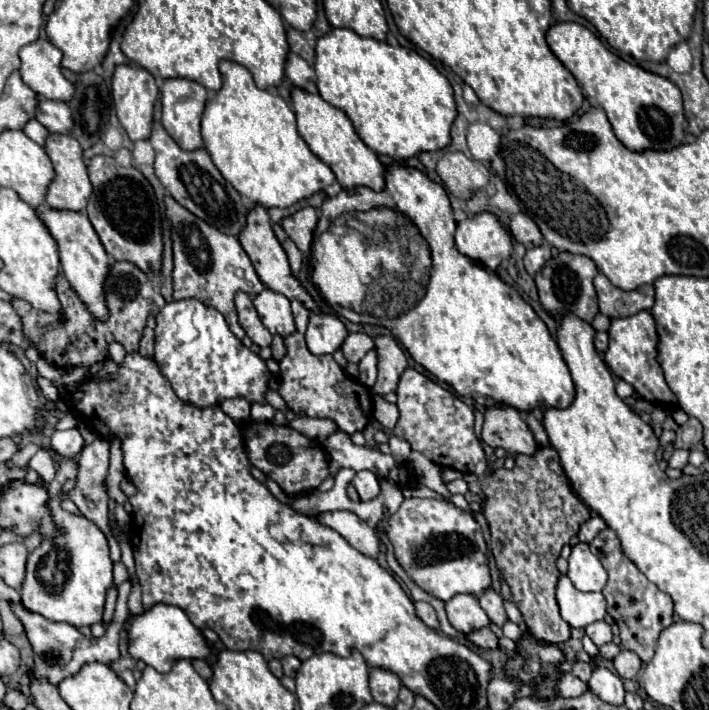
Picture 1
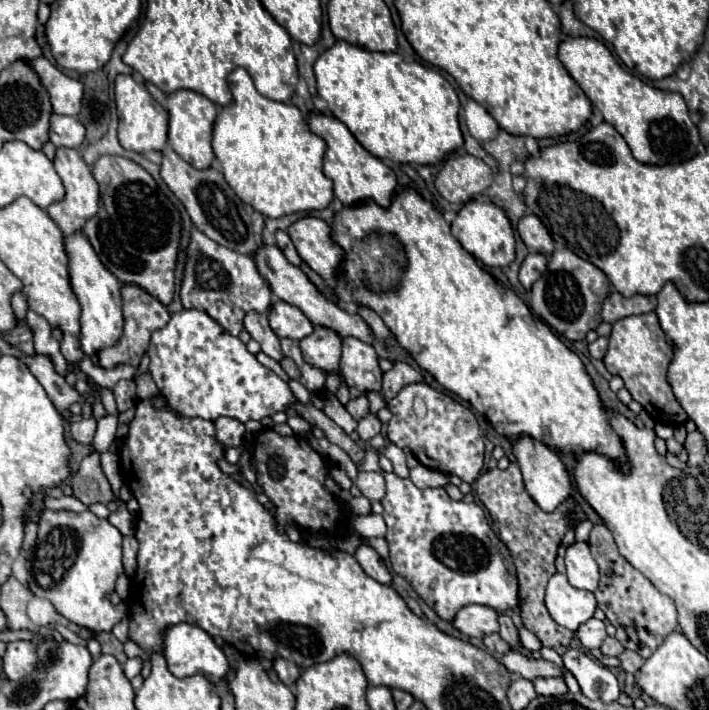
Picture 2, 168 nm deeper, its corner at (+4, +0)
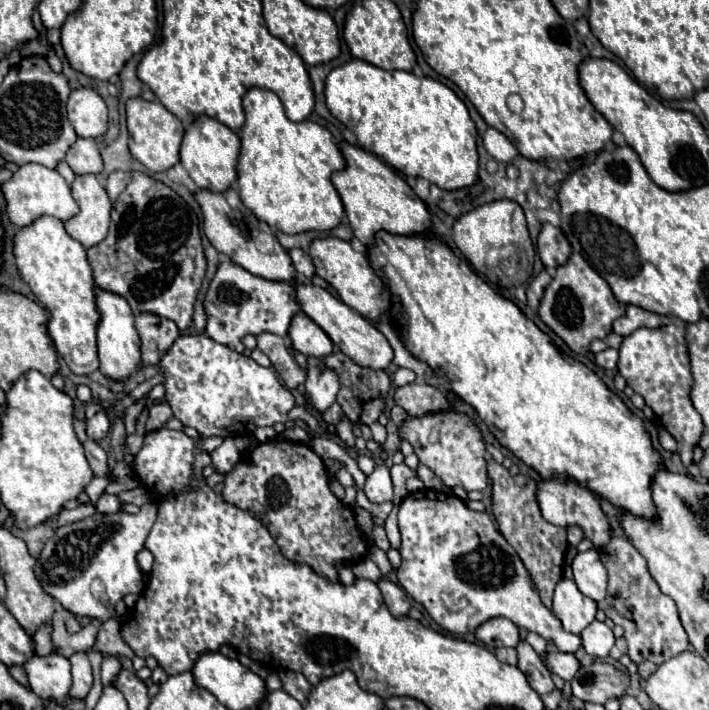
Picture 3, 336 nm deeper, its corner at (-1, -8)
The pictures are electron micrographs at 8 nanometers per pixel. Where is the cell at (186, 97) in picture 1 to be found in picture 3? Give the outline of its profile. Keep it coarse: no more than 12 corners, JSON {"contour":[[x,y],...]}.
{"contour":[[211,116],[183,134],[179,162],[199,188],[237,178],[239,136]]}

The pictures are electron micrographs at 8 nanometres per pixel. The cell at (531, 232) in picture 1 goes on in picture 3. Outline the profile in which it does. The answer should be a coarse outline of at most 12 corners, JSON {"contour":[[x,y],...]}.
{"contour":[[543,224],[537,254],[545,268],[565,264],[571,246],[561,230]]}

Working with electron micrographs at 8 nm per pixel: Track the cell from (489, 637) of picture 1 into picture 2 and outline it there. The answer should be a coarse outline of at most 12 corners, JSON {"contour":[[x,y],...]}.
{"contour":[[498,634],[484,636],[488,652],[498,656],[510,652]]}

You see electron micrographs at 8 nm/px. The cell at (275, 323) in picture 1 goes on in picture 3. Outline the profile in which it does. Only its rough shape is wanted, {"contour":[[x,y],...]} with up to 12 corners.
{"contour":[[303,312],[287,338],[305,356],[323,358],[331,338]]}

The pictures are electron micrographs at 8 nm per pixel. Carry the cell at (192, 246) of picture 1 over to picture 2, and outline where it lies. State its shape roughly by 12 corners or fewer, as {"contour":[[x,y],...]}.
{"contour":[[192,230],[184,308],[238,336],[268,314],[270,284],[252,256]]}

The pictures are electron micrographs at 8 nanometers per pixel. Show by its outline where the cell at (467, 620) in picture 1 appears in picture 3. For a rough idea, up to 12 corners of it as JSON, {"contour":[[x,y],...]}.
{"contour":[[491,618],[475,638],[491,650],[515,646],[519,628],[507,618]]}

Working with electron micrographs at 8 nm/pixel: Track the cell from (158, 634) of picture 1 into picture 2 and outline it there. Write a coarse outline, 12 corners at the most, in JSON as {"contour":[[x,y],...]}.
{"contour":[[200,626],[164,632],[164,658],[178,678],[226,678],[230,662]]}

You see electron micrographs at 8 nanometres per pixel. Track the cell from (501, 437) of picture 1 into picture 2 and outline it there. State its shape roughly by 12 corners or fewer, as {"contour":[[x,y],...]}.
{"contour":[[532,438],[514,442],[528,494],[544,512],[572,496],[560,456]]}

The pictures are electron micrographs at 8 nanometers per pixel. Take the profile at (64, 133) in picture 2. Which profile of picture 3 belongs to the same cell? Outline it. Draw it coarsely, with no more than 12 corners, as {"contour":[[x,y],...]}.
{"contour":[[77,138],[65,156],[75,174],[103,168],[95,140]]}

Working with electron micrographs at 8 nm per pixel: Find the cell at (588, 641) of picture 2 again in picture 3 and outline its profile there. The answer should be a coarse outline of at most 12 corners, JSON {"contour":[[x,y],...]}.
{"contour":[[595,620],[581,632],[583,648],[605,658],[615,636],[605,622]]}

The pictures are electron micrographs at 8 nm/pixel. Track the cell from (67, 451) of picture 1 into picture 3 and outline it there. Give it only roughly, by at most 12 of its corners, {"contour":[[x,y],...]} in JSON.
{"contour":[[97,412],[87,420],[87,436],[95,442],[111,430],[105,412]]}

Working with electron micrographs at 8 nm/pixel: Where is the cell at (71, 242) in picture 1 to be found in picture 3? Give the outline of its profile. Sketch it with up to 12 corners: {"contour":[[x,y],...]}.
{"contour":[[95,286],[101,372],[139,368],[139,336],[123,296]]}

